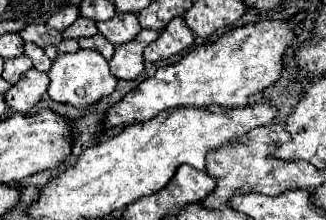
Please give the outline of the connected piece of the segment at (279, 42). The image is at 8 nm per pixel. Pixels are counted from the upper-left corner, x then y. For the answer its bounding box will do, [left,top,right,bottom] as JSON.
[104,20,294,132]

